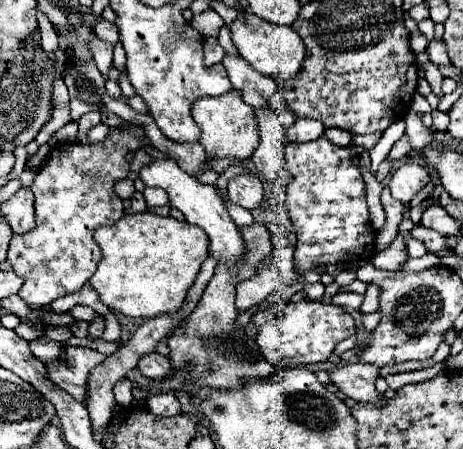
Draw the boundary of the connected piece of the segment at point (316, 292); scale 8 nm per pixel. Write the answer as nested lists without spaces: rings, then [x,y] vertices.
[[[302,281],[302,283],[304,284],[304,292],[306,296],[313,300],[322,301],[324,294],[324,285],[321,282],[310,284]]]

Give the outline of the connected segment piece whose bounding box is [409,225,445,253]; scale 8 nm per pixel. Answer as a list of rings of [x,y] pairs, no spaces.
[[[415,225],[415,227],[409,231],[409,235],[411,235],[413,239],[421,241],[421,243],[427,247],[429,253],[437,253],[437,251],[443,251],[443,249],[445,249],[445,237],[443,237],[441,233],[437,233],[437,231],[431,231],[431,229],[423,227],[423,225]]]

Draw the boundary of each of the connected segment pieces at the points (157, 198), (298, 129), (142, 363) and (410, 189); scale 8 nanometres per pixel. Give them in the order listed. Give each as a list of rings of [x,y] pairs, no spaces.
[[[145,187],[143,195],[145,195],[145,203],[147,203],[149,207],[161,207],[161,205],[167,205],[167,203],[169,203],[169,197],[167,197],[167,193],[165,193],[163,189]]]
[[[307,117],[307,119],[297,119],[289,127],[287,137],[289,137],[289,141],[295,141],[295,143],[307,143],[307,141],[319,139],[323,133],[325,133],[325,125],[321,121]]]
[[[151,353],[147,357],[141,357],[137,369],[139,369],[141,375],[151,377],[151,379],[159,379],[159,377],[163,377],[163,373],[171,371],[169,369],[169,359],[159,355],[159,353]]]
[[[417,161],[403,163],[391,177],[391,195],[401,203],[411,203],[411,199],[429,183],[429,171]]]

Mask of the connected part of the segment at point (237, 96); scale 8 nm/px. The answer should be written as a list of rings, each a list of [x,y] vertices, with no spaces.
[[[231,89],[225,95],[219,97],[201,97],[193,105],[193,119],[201,127],[201,139],[199,143],[207,151],[211,159],[221,157],[237,157],[237,159],[249,159],[255,151],[259,139],[257,139],[257,121],[255,121],[255,109],[247,105],[241,99],[241,93],[237,89]]]

